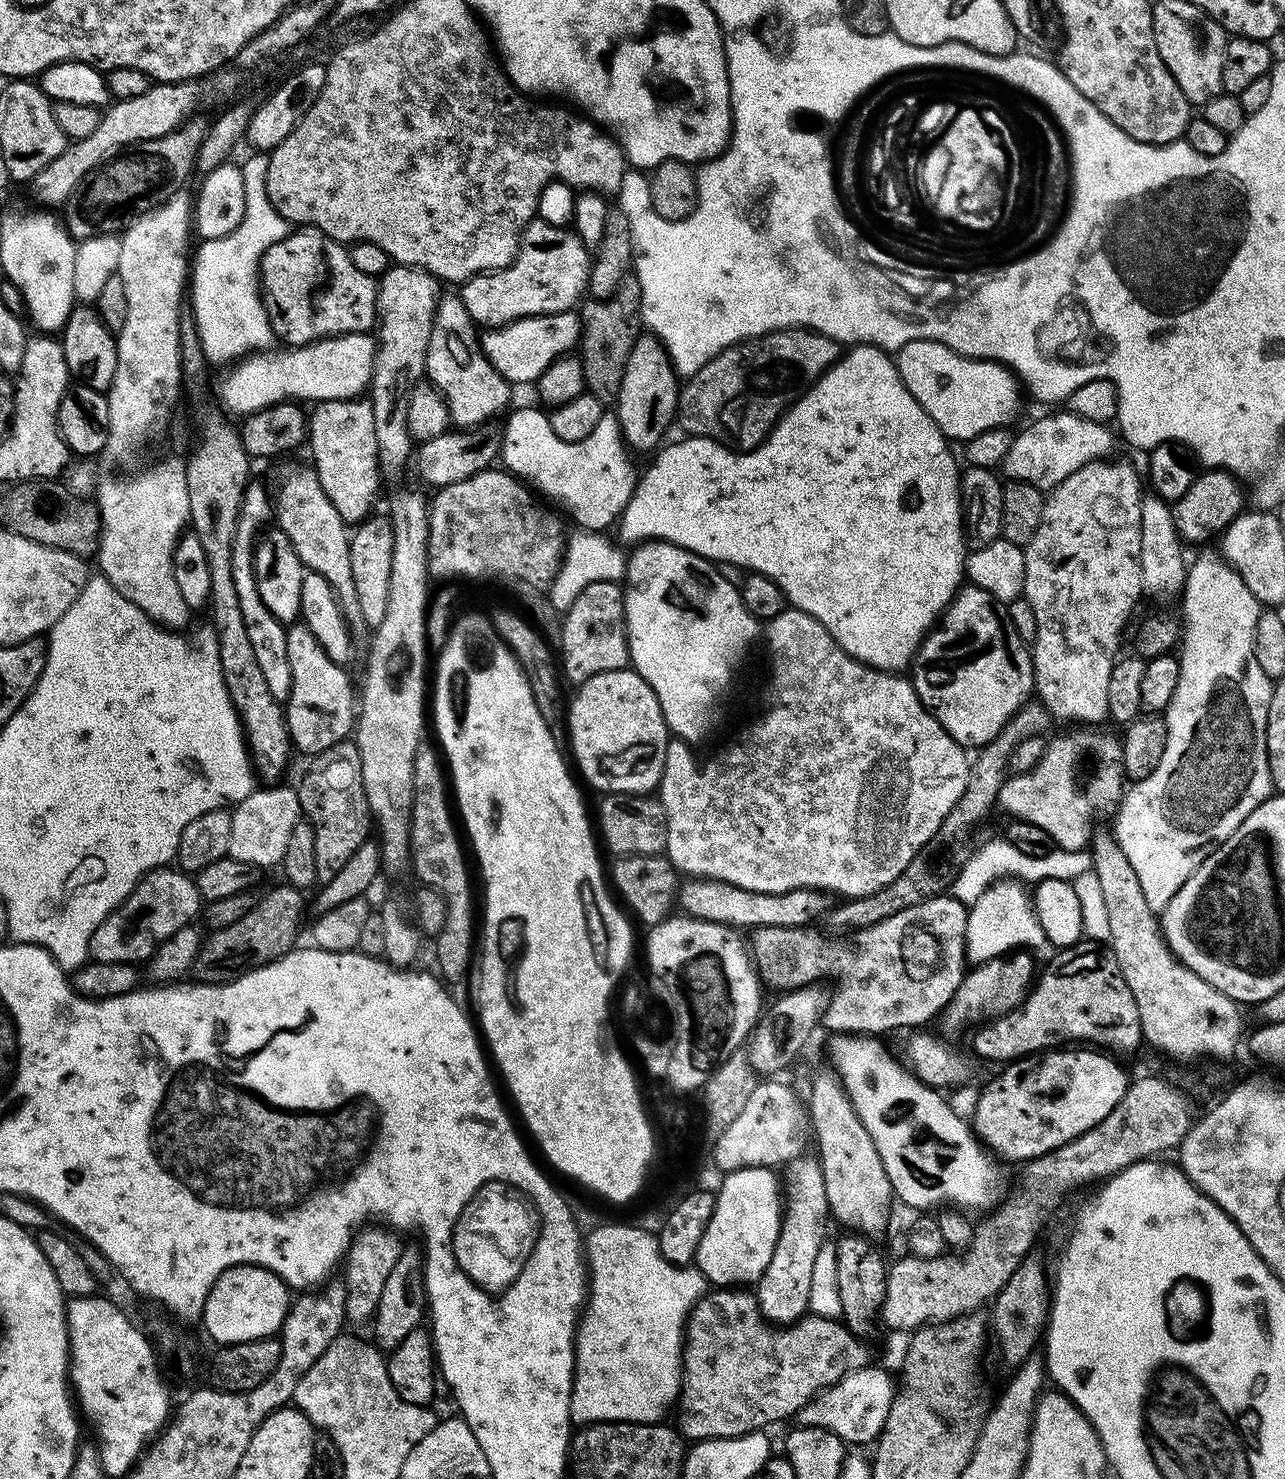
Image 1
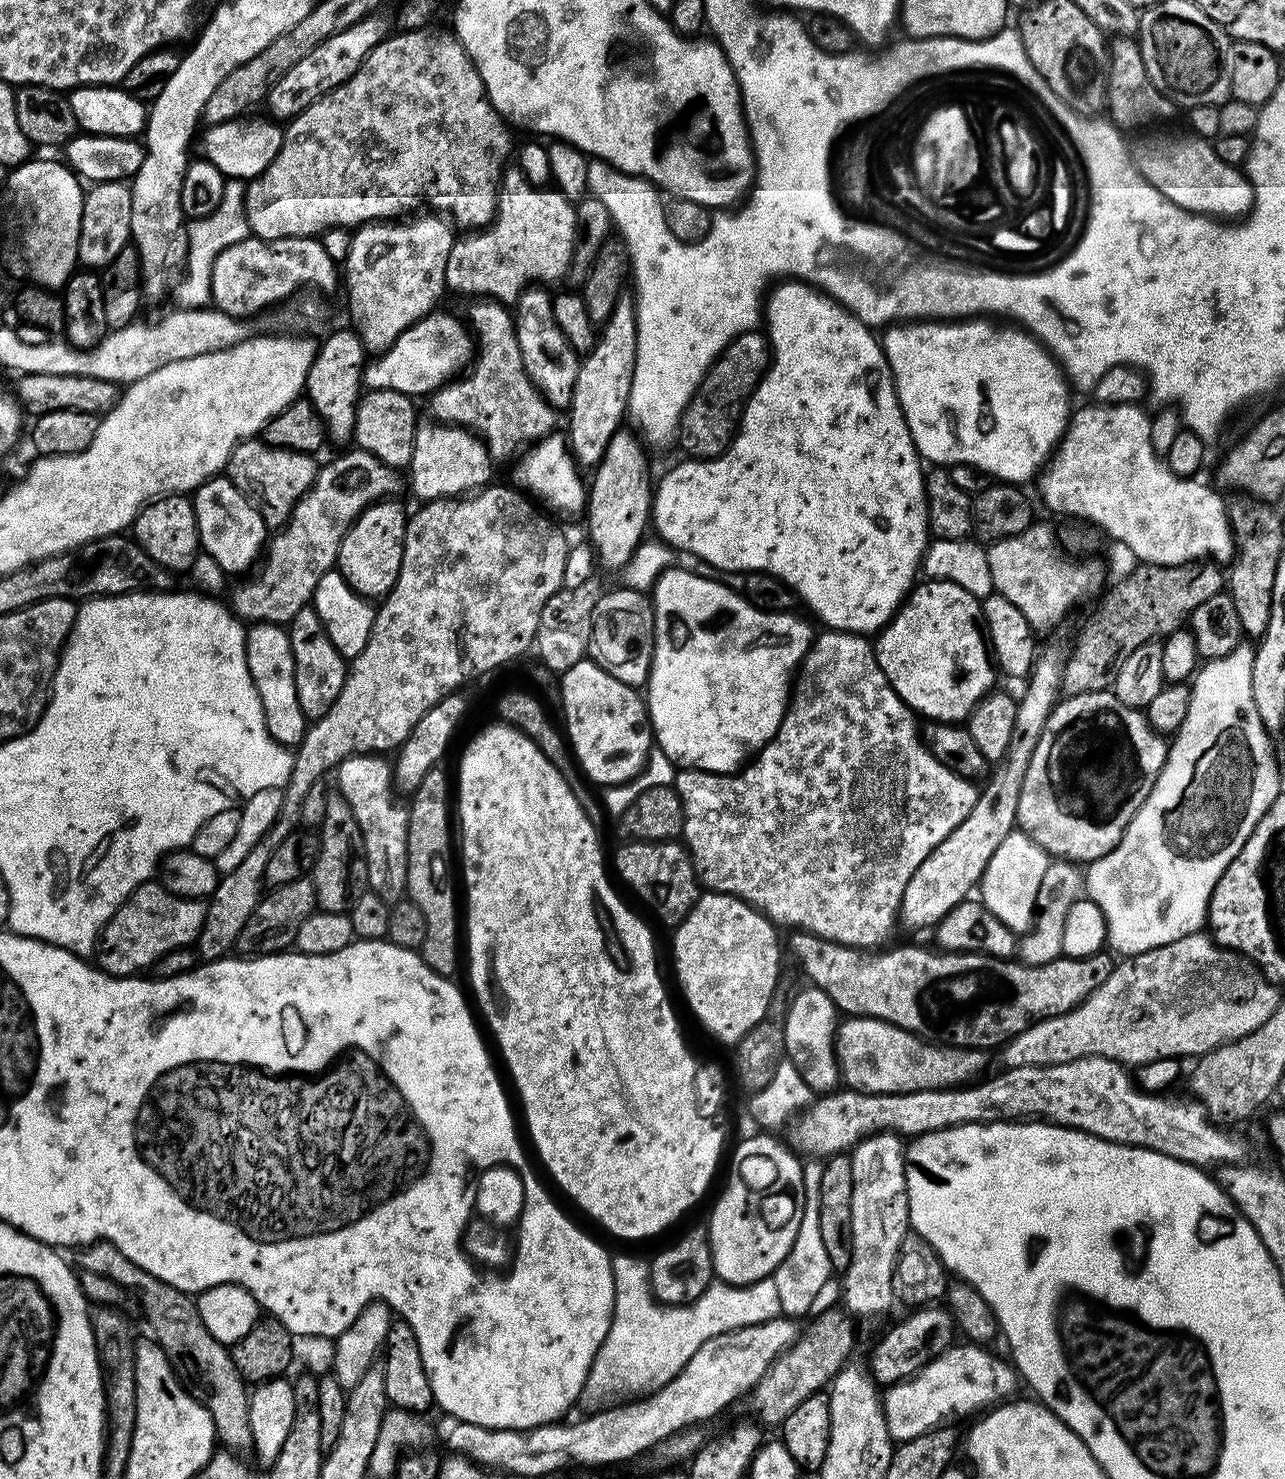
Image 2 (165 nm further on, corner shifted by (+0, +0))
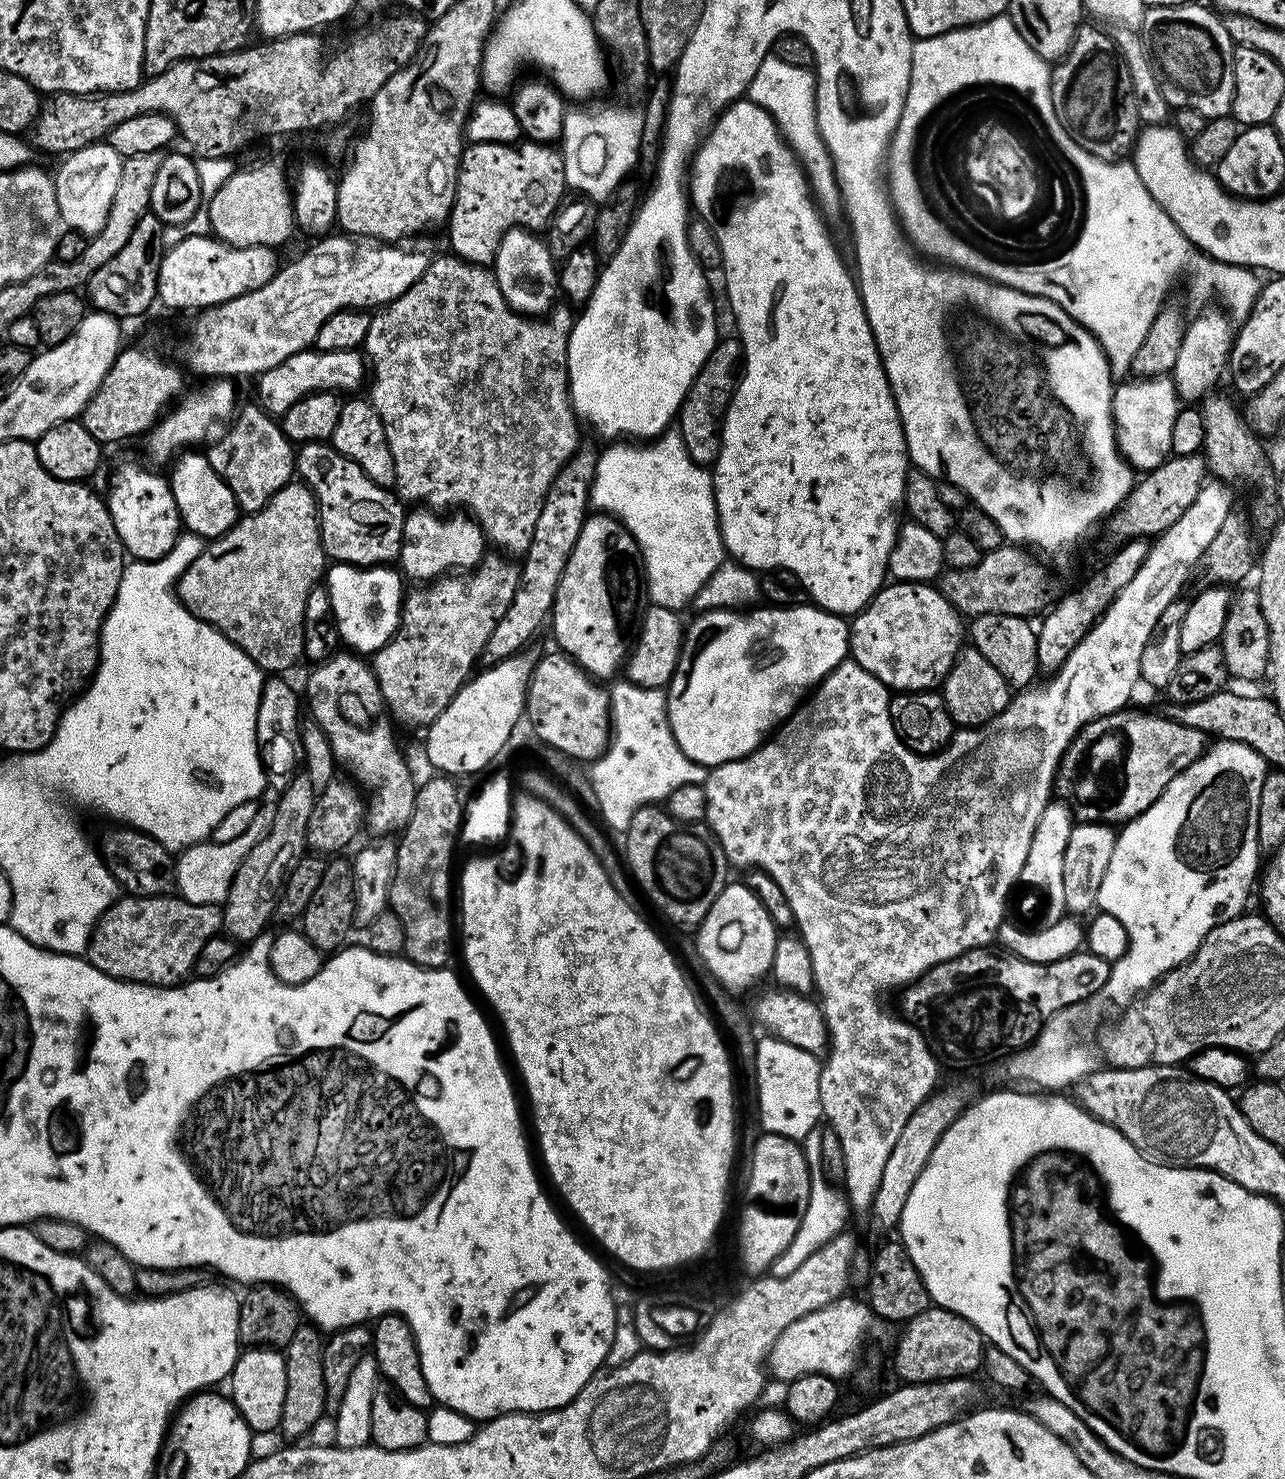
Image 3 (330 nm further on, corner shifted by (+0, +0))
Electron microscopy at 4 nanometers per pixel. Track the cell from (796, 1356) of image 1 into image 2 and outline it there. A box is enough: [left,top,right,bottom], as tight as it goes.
[870,1306,954,1386]

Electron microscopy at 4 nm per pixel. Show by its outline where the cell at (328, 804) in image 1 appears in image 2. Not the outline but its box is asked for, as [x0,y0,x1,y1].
[310,794,369,912]

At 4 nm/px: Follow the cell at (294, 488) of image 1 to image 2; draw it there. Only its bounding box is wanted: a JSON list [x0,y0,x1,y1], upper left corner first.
[224,438,318,530]

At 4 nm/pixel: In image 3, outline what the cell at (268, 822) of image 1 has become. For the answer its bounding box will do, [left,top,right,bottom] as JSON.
[174,803,275,905]

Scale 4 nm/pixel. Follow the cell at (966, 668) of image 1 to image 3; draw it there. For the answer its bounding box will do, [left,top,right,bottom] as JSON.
[848,582,966,692]

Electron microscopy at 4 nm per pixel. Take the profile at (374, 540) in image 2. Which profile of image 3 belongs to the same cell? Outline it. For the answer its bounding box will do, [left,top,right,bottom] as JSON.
[295,442,406,566]

